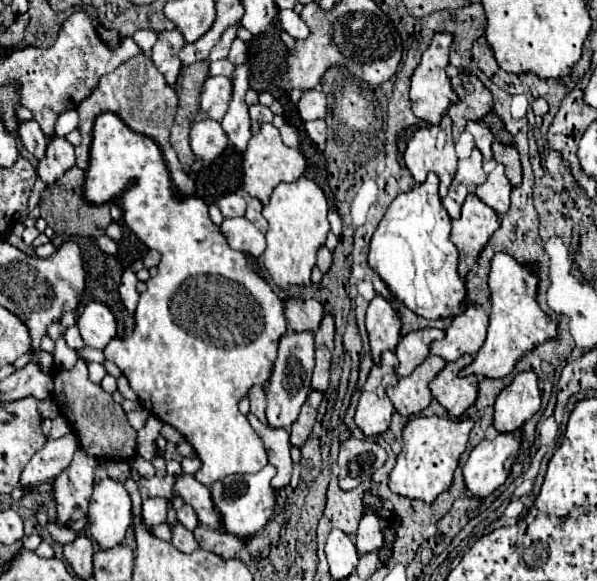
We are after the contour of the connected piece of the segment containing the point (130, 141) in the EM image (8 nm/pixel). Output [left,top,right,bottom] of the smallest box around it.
[84,112,286,486]

